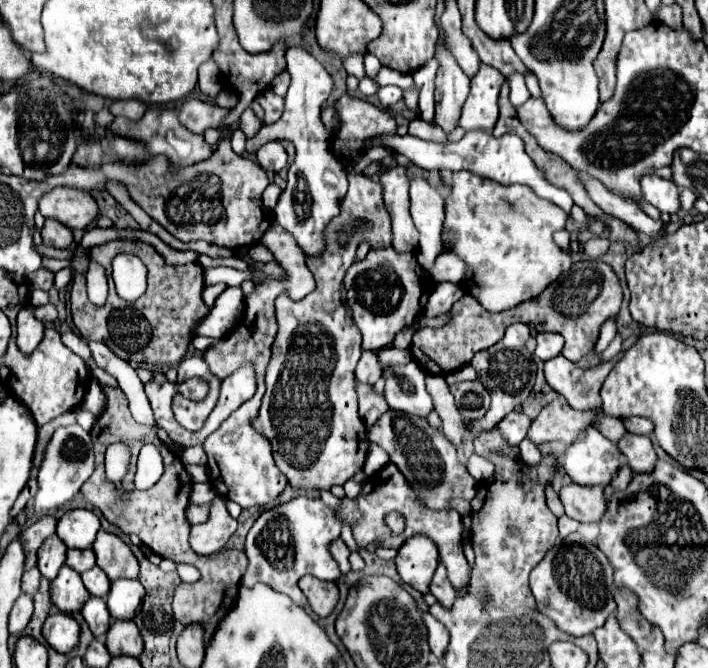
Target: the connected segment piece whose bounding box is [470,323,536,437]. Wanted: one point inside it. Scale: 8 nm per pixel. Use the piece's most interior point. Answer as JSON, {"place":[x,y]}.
{"place":[506,369]}

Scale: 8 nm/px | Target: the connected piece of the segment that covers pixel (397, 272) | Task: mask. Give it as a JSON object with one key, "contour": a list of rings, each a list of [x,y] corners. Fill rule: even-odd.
{"contour":[[[394,247],[370,249],[364,261],[356,261],[344,279],[346,301],[352,309],[354,321],[364,337],[362,349],[377,352],[389,346],[398,332],[412,325],[422,315],[424,277],[418,277],[418,261],[414,253],[396,253]]]}

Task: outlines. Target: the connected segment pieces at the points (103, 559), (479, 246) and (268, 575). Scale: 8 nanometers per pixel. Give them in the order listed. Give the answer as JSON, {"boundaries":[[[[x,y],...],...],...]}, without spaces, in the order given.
{"boundaries":[[[[98,531],[92,549],[96,553],[96,565],[110,577],[110,581],[120,577],[138,577],[138,559],[120,537],[106,531]]],[[[468,171],[454,173],[454,189],[445,200],[445,231],[452,231],[455,235],[454,253],[458,253],[472,273],[470,287],[474,295],[488,311],[504,311],[514,309],[522,301],[534,299],[540,295],[550,283],[554,283],[560,273],[568,271],[572,265],[570,255],[564,253],[552,239],[554,231],[564,229],[568,215],[556,207],[552,201],[540,199],[530,187],[526,185],[498,185],[488,179],[480,179]]],[[[296,497],[284,505],[276,505],[270,511],[264,511],[256,523],[252,525],[246,537],[246,555],[248,555],[248,571],[242,577],[246,587],[254,583],[266,583],[274,591],[286,593],[294,599],[294,603],[304,607],[304,595],[298,589],[298,579],[302,575],[314,575],[318,579],[336,581],[340,577],[338,563],[334,563],[328,543],[340,535],[340,519],[334,509],[330,509],[320,499]]]]}

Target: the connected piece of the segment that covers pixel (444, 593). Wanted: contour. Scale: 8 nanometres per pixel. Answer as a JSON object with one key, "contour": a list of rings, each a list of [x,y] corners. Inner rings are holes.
{"contour":[[[438,565],[436,573],[434,573],[434,579],[432,579],[432,583],[430,583],[430,593],[432,593],[444,607],[452,607],[454,599],[458,597],[456,591],[454,591],[454,587],[450,585],[450,581],[448,581],[448,577],[446,577],[444,565]]]}

